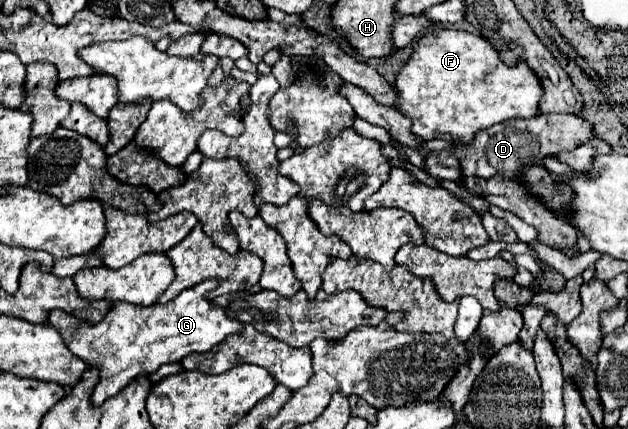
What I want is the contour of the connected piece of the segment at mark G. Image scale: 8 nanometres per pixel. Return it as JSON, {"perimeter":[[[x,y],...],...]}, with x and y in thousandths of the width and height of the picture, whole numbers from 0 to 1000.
{"perimeter":[[[326,653],[291,676],[263,709],[247,704],[244,713],[221,713],[183,704],[170,737],[154,755],[126,746],[100,723],[84,723],[78,727],[78,755],[94,769],[100,797],[119,830],[132,834],[142,853],[158,853],[161,881],[145,932],[148,942],[164,942],[164,932],[189,918],[215,876],[244,872],[256,848],[285,844],[304,821],[333,821],[365,779],[387,769],[387,755],[377,741],[368,741],[361,718],[342,713],[326,695],[326,685],[349,662],[349,653]]]}

